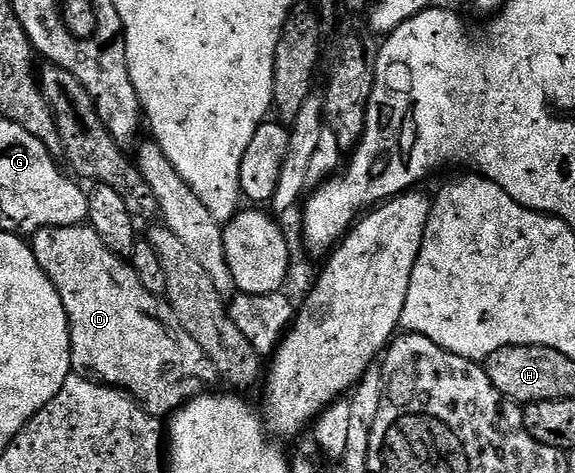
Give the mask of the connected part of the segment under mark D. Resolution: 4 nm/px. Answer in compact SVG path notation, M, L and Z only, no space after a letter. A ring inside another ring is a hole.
M86 224L45 228L33 233L32 247L36 262L40 262L40 270L44 270L44 274L50 279L52 286L56 286L56 290L60 294L60 302L64 302L64 310L70 323L70 366L73 375L82 376L86 380L96 380L99 384L105 384L129 394L147 414L155 418L169 417L177 412L179 408L183 408L190 400L195 400L198 396L203 395L209 389L206 387L213 380L216 380L216 373L208 354L204 354L204 350L200 350L200 346L196 346L194 339L186 333L184 326L180 326L180 322L176 322L176 314L172 311L170 305L166 303L163 297L154 296L144 288L131 265L123 257L112 254L112 250L108 250L108 246L104 246L100 234L96 234L94 228Z

